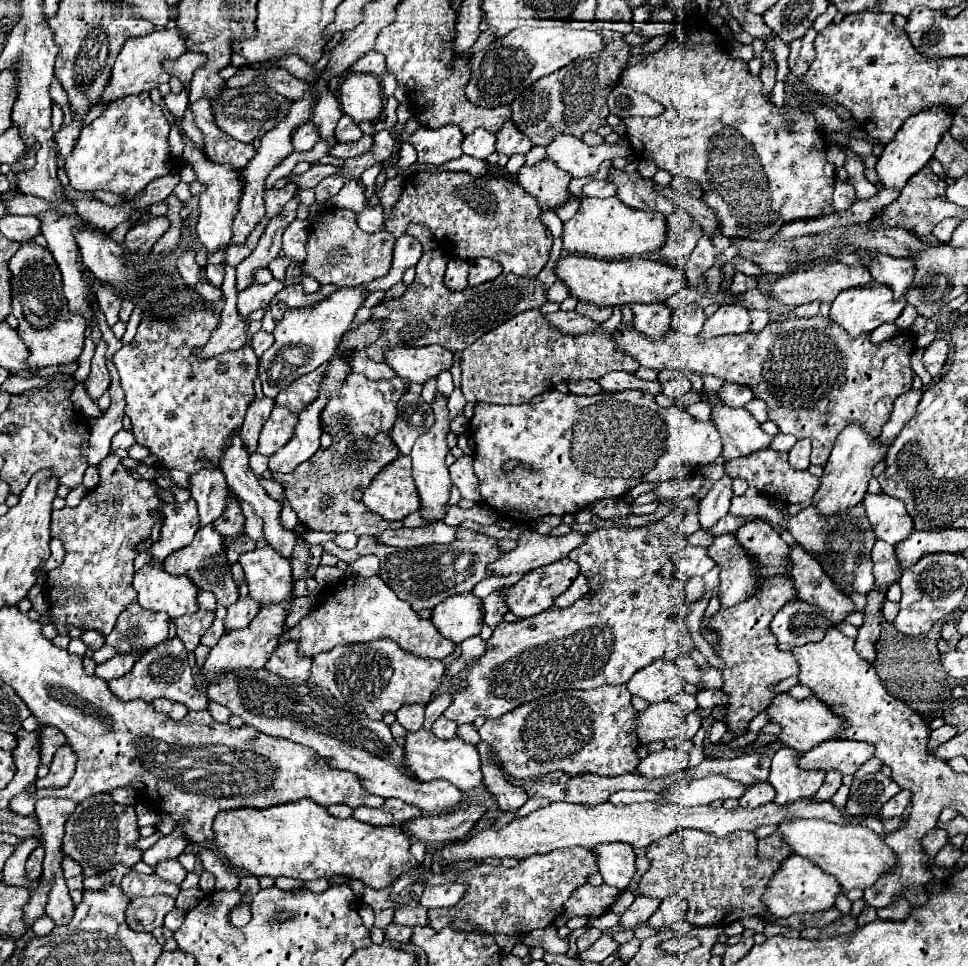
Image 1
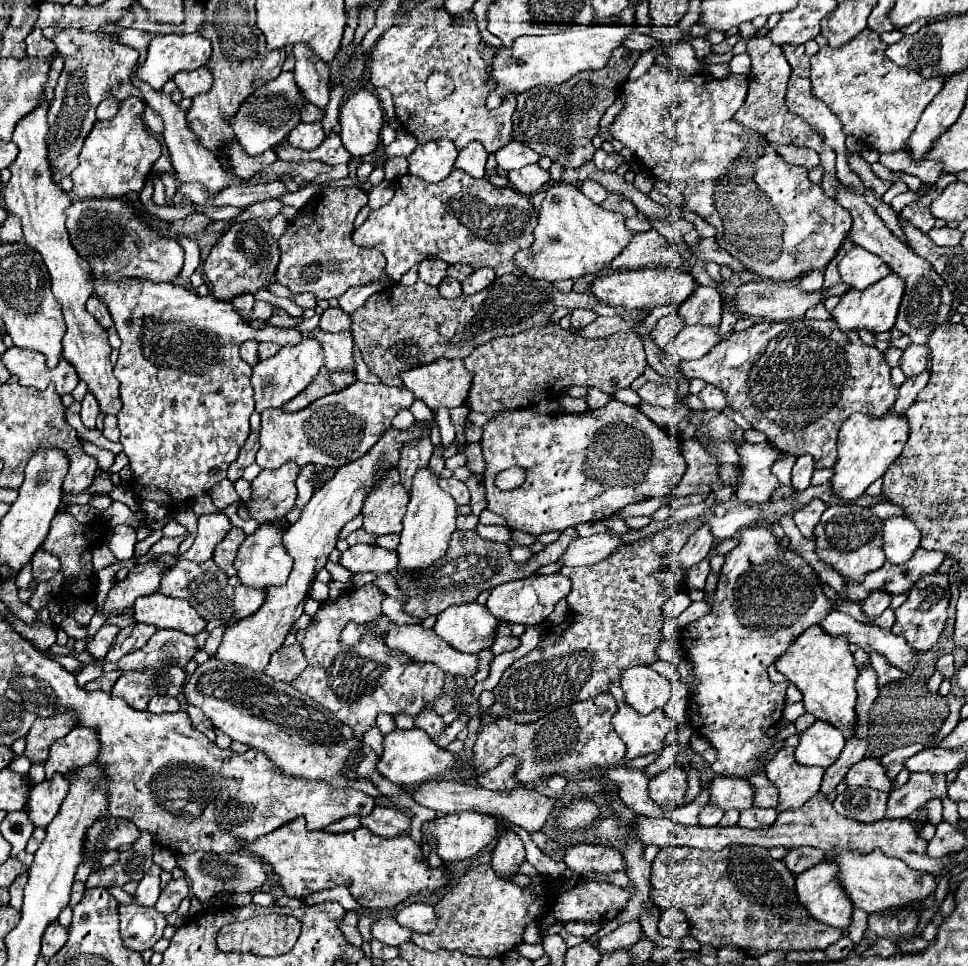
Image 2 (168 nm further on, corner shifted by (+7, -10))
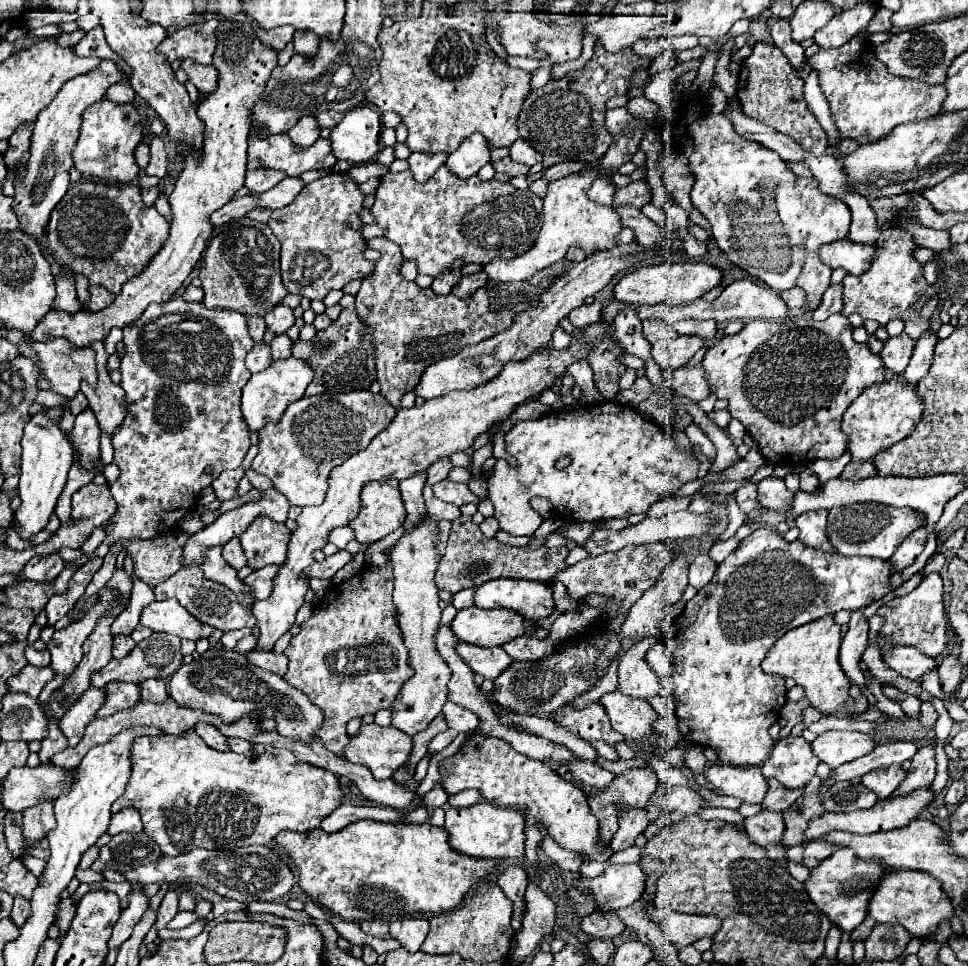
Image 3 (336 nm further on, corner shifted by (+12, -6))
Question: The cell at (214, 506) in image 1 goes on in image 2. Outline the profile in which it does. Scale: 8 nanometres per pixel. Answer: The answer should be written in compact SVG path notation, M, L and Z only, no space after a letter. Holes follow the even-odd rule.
M215 513L215 515L201 515L199 517L199 531L195 535L195 543L187 553L181 555L181 559L191 559L197 563L205 563L211 559L215 547L219 541L227 537L227 531L231 531L231 523L225 517L225 513Z

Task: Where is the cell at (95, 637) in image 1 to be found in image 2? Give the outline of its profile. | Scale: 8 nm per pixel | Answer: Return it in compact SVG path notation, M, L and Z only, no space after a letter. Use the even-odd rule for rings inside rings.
M105 623L105 625L97 631L97 635L93 637L93 641L87 645L87 651L89 651L93 657L97 657L97 659L105 659L105 655L107 655L107 651L109 651L109 647L111 647L111 643L113 643L113 639L115 639L117 633L119 633L119 627L117 627L117 625Z

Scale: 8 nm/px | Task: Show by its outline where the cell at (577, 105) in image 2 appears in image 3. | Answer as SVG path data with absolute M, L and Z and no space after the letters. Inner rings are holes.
M630 47L618 51L616 55L600 51L594 53L582 69L568 71L562 79L548 81L540 89L532 89L518 115L518 133L526 143L544 155L544 169L570 159L584 163L598 161L612 143L612 135L604 127L606 101L616 95L626 95L632 71L648 65L650 59L636 55Z

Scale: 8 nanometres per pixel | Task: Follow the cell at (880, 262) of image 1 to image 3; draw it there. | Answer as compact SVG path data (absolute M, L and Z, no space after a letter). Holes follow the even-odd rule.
M844 237L834 243L824 245L820 251L820 259L832 269L842 267L848 273L860 277L862 273L866 273L870 269L874 251L876 251L874 247L866 247L866 245L854 243L848 237Z

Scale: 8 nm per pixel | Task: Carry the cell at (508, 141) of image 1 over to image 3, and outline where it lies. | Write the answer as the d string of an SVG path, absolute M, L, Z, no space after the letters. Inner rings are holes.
M516 139L516 141L510 145L510 159L532 167L532 165L536 165L536 163L542 161L542 155L540 155L536 149L532 149L524 139Z

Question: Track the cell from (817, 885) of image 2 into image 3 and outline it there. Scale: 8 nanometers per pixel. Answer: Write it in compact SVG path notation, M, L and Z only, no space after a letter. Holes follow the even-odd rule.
M838 849L834 855L824 859L820 865L810 869L810 877L804 881L804 889L812 903L842 931L854 931L866 917L866 903L870 899L870 891L874 883L886 871L880 863L866 863L854 855L850 849Z

